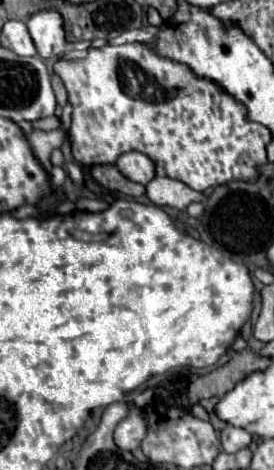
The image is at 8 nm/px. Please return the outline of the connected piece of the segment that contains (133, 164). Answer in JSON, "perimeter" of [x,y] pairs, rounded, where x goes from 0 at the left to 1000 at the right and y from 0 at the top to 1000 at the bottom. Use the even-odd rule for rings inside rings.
{"perimeter":[[[471,321],[471,326],[434,330],[434,338],[420,343],[420,355],[434,360],[449,377],[515,394],[536,394],[566,377],[558,343],[507,321]]]}

